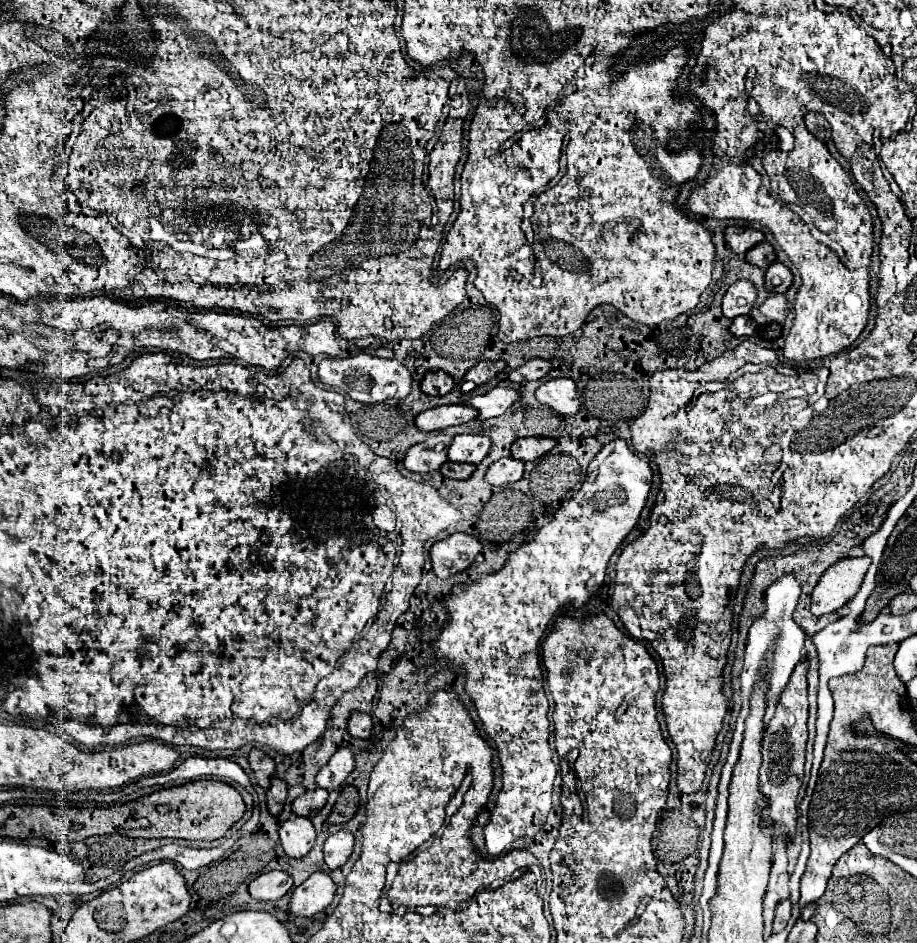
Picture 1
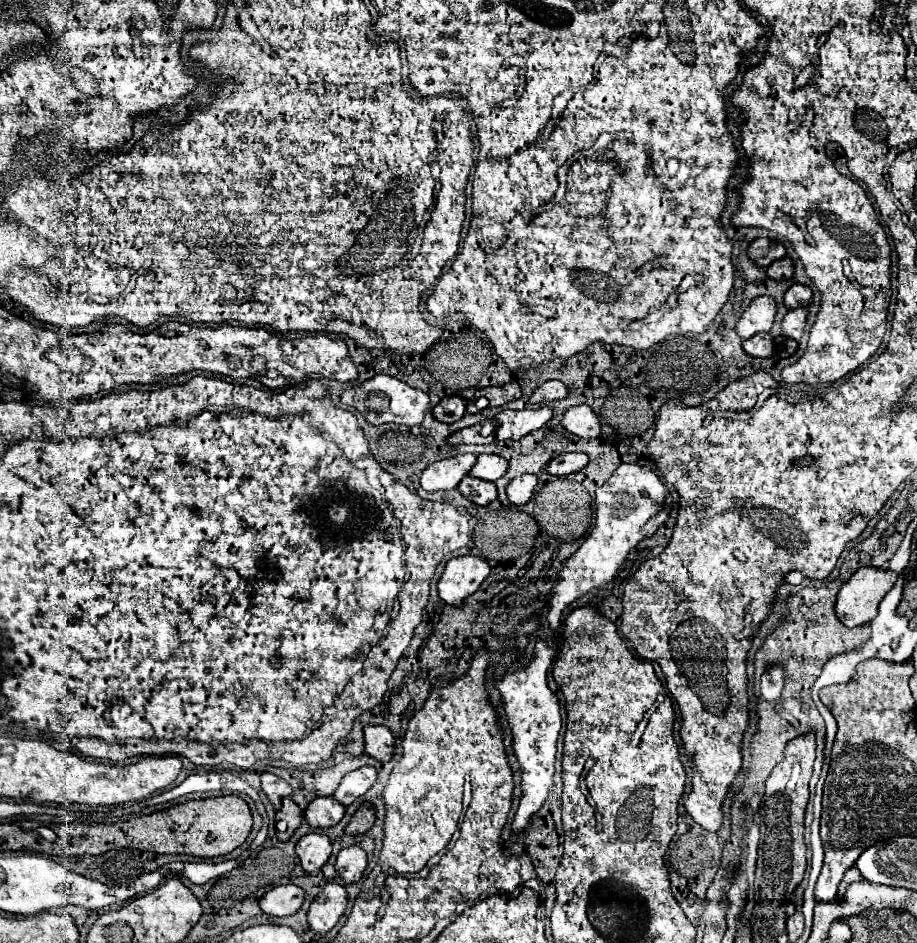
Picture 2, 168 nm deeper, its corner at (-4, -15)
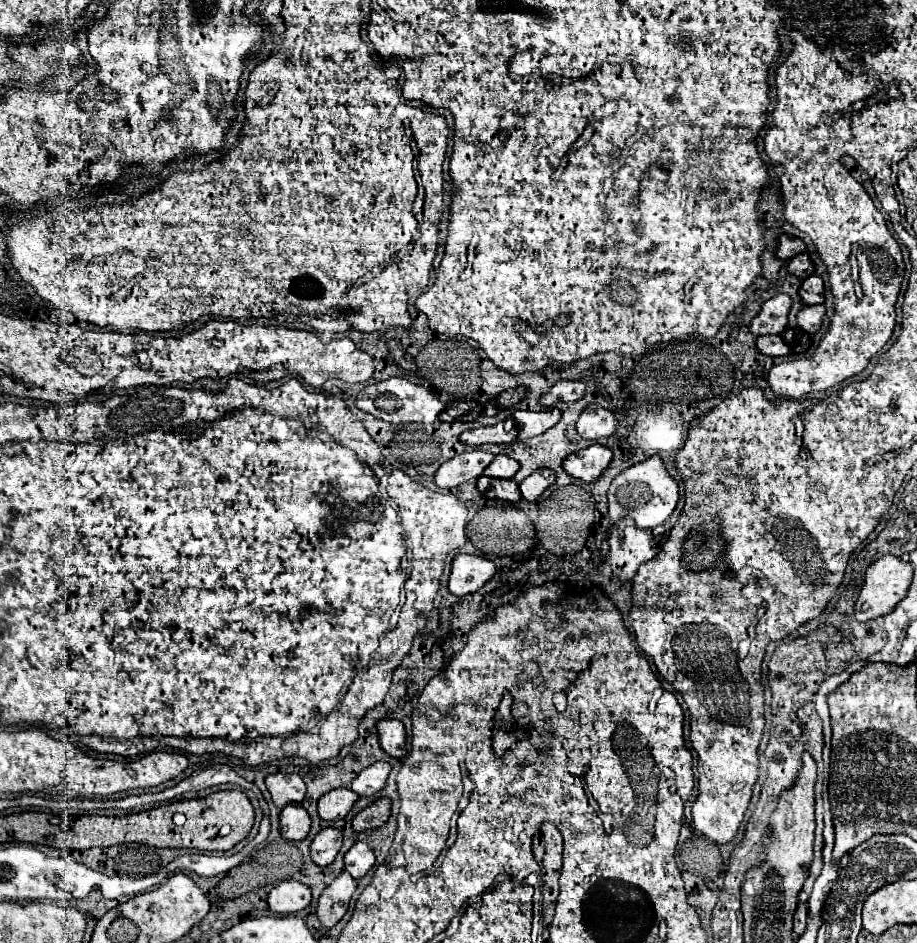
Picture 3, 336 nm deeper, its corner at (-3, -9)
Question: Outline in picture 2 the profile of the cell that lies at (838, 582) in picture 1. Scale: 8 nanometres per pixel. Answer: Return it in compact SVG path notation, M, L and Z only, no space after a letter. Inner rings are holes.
M877 567L857 569L839 589L835 615L847 627L869 623L877 615L877 605L893 587L897 573Z

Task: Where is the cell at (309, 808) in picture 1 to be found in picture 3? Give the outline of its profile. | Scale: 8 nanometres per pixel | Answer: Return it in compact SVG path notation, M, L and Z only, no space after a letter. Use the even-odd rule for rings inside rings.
M332 789L318 801L318 813L324 821L338 821L344 819L354 803L358 801L358 793L352 789Z

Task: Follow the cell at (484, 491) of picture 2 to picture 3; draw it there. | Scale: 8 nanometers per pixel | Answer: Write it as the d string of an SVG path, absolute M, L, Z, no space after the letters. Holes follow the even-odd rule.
M480 477L476 481L476 487L488 499L502 499L502 501L510 501L510 503L516 503L522 499L522 495L518 493L518 483L512 479Z

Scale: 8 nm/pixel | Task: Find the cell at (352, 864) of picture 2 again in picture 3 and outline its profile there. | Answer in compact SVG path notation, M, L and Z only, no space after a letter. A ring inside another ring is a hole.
M358 841L358 843L354 843L354 847L346 853L346 857L344 857L344 863L346 863L346 871L354 877L354 879L362 879L370 869L372 869L372 865L374 865L374 851L366 845L366 843L362 843L362 841Z

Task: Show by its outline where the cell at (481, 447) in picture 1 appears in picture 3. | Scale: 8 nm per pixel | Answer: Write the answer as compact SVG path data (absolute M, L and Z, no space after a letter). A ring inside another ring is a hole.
M498 455L498 457L494 457L494 461L484 469L484 475L486 475L486 477L492 477L492 479L512 479L518 469L520 469L518 461L514 461L512 457L506 457L506 455Z

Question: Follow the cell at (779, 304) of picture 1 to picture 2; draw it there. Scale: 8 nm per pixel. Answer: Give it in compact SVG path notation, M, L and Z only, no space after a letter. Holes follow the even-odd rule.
M791 309L781 323L781 329L787 337L791 339L801 339L803 329L805 329L805 317L807 317L807 309Z

